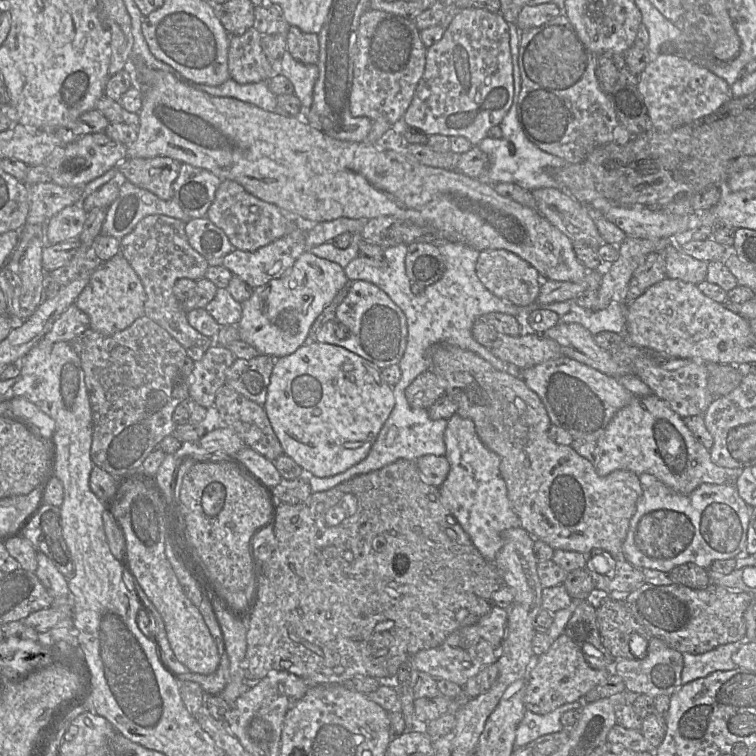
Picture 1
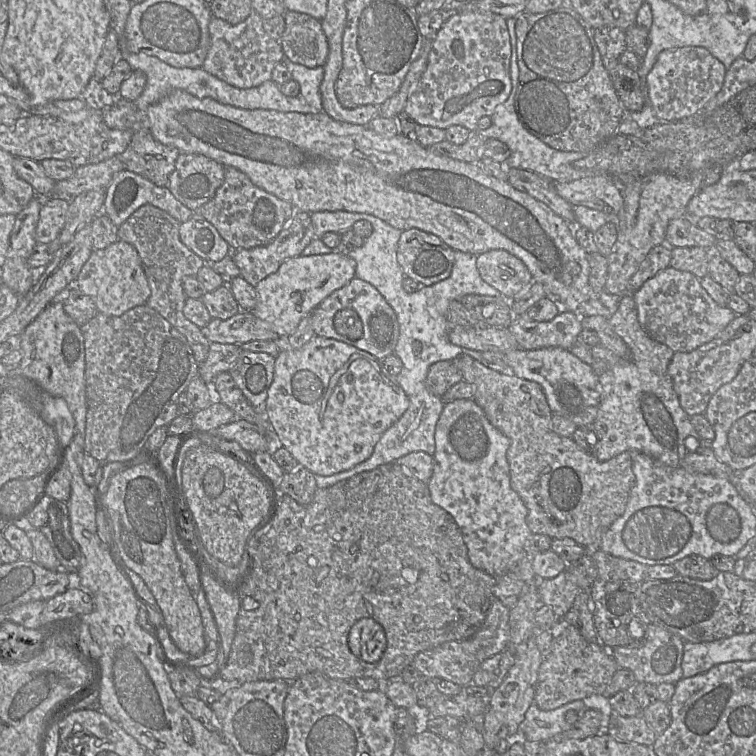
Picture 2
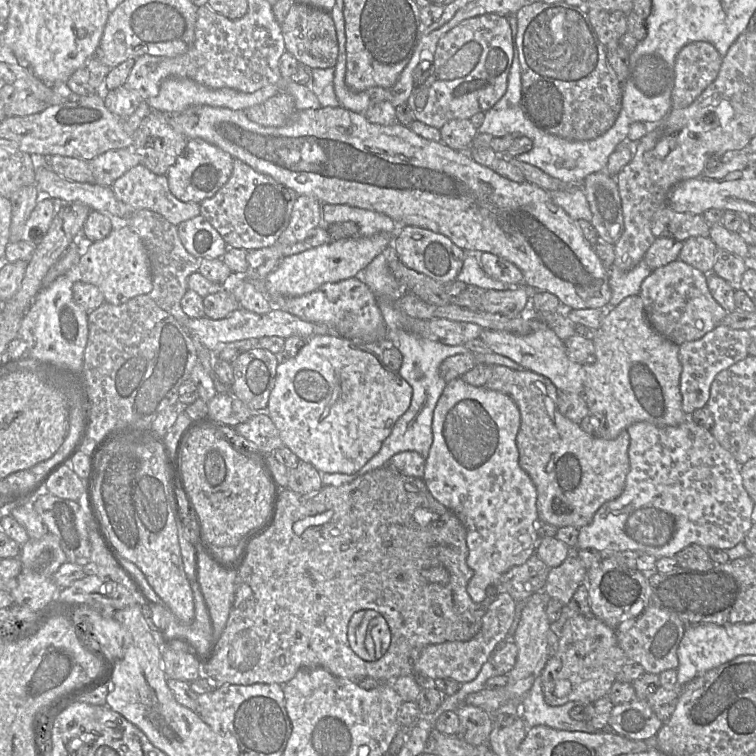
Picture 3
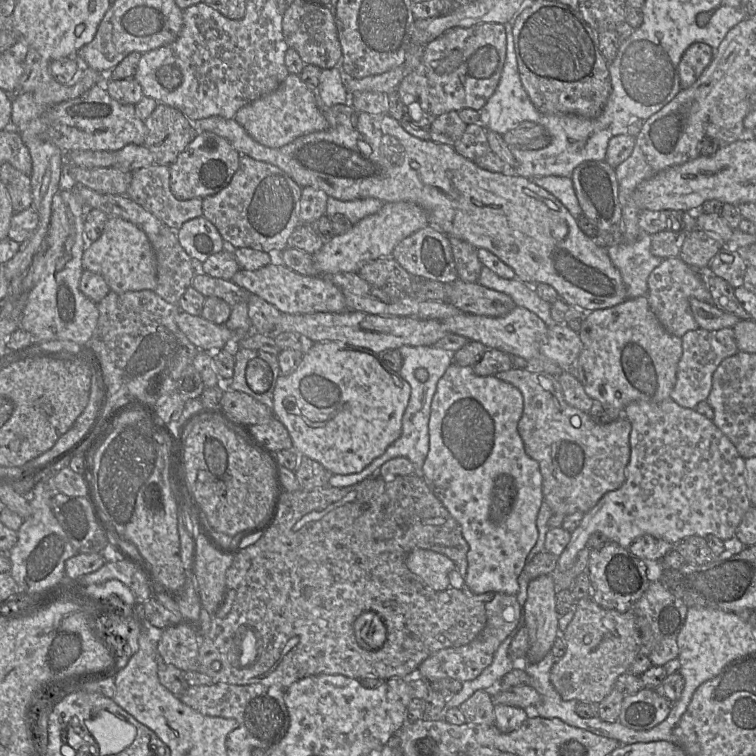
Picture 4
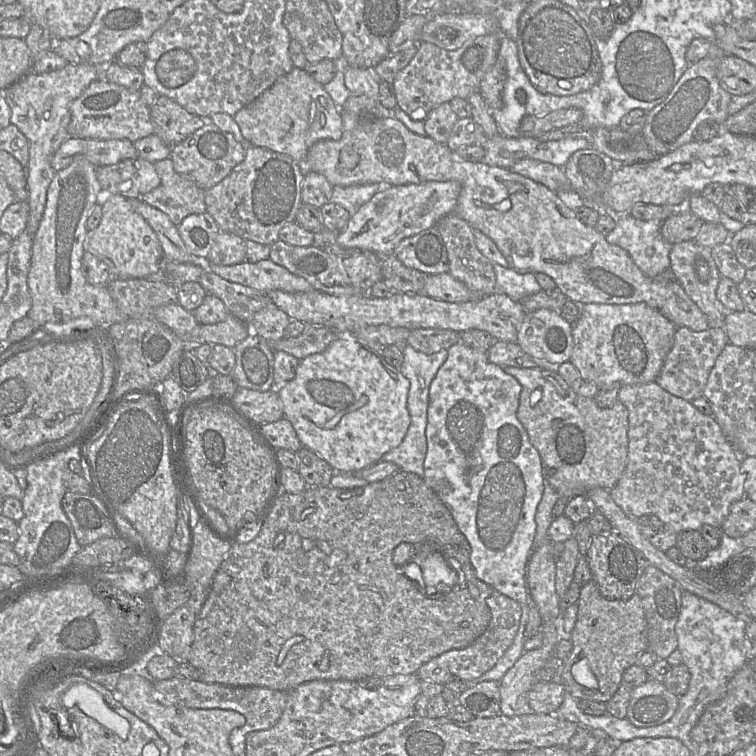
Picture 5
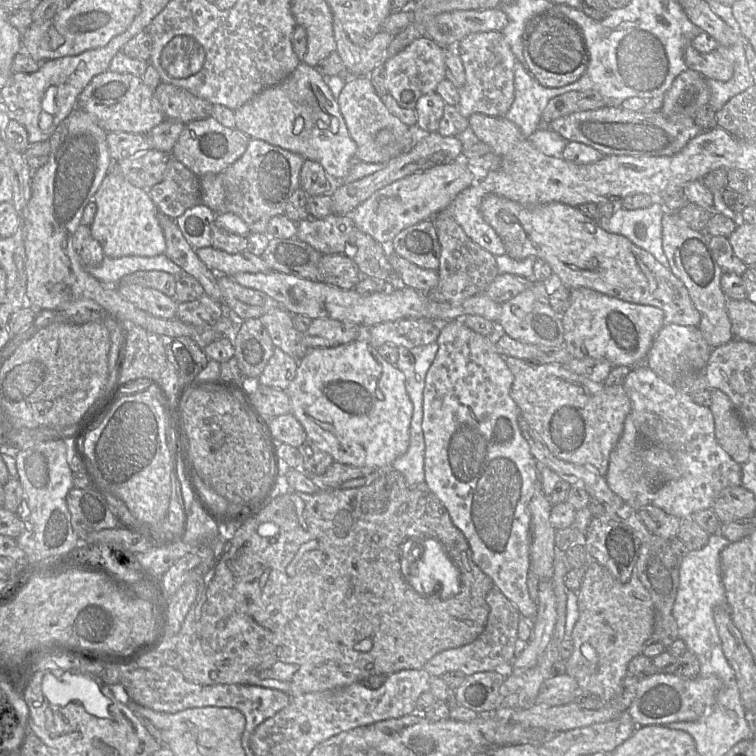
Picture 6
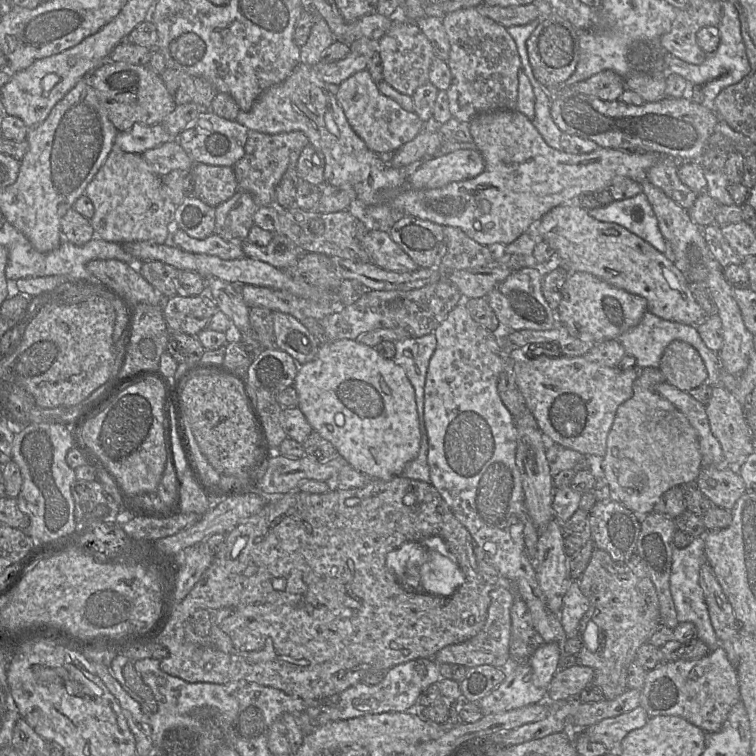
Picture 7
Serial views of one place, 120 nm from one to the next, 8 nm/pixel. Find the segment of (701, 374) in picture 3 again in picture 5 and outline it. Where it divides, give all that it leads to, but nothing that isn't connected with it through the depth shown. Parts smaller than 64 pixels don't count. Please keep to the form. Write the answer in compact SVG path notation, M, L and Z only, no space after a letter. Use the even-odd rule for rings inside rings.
M684 326L676 327L673 346L665 358L657 383L670 394L692 402L702 395L716 359L728 343L724 326L710 327L700 332Z

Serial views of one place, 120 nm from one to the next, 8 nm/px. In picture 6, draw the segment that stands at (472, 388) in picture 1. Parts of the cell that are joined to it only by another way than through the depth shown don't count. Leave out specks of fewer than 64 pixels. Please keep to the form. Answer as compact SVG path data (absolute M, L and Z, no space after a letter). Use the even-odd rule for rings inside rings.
M514 357L505 359L514 376L510 394L519 408L520 416L529 423L549 451L561 460L584 465L605 477L610 453L622 434L626 417L631 412L631 402L623 385L608 386L604 382L593 382L562 364L534 364Z

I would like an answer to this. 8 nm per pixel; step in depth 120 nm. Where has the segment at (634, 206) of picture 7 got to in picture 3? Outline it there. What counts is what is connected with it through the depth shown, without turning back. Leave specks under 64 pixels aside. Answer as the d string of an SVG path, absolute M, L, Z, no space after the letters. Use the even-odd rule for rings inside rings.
M644 258L629 271L623 271L616 266L612 266L609 269L611 299L606 307L615 307L625 298L633 295L639 295L643 281L652 272L653 270L648 267Z

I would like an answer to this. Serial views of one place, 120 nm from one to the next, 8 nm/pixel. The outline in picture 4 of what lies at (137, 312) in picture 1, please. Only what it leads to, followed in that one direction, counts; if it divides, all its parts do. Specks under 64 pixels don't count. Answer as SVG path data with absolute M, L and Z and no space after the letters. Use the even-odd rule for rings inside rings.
M118 217L108 218L101 236L88 242L82 255L83 269L100 274L116 293L155 290L156 257L148 236L133 223Z

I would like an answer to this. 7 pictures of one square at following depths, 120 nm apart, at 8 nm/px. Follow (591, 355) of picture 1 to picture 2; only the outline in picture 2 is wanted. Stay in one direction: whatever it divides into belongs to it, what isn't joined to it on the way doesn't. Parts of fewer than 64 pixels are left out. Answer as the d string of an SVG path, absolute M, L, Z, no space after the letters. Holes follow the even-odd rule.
M564 311L546 322L533 321L526 316L515 316L507 329L522 349L559 347L571 350L578 341L583 326L580 316Z

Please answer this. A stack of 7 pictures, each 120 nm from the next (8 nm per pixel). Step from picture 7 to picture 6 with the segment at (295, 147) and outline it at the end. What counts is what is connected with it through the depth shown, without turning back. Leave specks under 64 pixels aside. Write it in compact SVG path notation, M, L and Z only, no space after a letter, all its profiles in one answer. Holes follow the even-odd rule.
M250 138L243 155L222 171L225 202L219 214L231 213L239 217L250 233L266 233L268 221L285 213L290 196L300 187L300 171L304 158L294 152Z

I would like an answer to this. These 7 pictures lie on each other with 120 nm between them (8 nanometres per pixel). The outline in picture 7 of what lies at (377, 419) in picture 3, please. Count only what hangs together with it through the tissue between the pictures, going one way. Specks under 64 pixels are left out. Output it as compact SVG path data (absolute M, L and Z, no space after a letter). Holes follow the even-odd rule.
M339 339L322 343L312 361L298 366L298 372L293 387L298 395L297 407L304 414L312 429L318 432L324 439L328 440L335 447L338 455L344 458L349 465L366 476L377 480L389 480L394 476L400 475L405 466L418 455L421 431L414 387L410 383L405 370L400 365L396 364L393 359L382 357L374 347L352 339Z

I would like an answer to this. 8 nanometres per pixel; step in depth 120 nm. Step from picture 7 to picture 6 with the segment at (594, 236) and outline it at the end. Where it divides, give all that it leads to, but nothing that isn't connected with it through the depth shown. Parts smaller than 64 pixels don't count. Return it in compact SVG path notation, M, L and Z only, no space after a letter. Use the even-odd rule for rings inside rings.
M487 194L482 199L480 211L503 241L507 255L518 261L530 256L545 260L568 289L590 288L626 302L659 308L663 311L665 324L699 325L700 314L686 287L668 267L628 238L605 231L578 207L558 202L530 207ZM501 212L510 216L510 222L502 219Z

